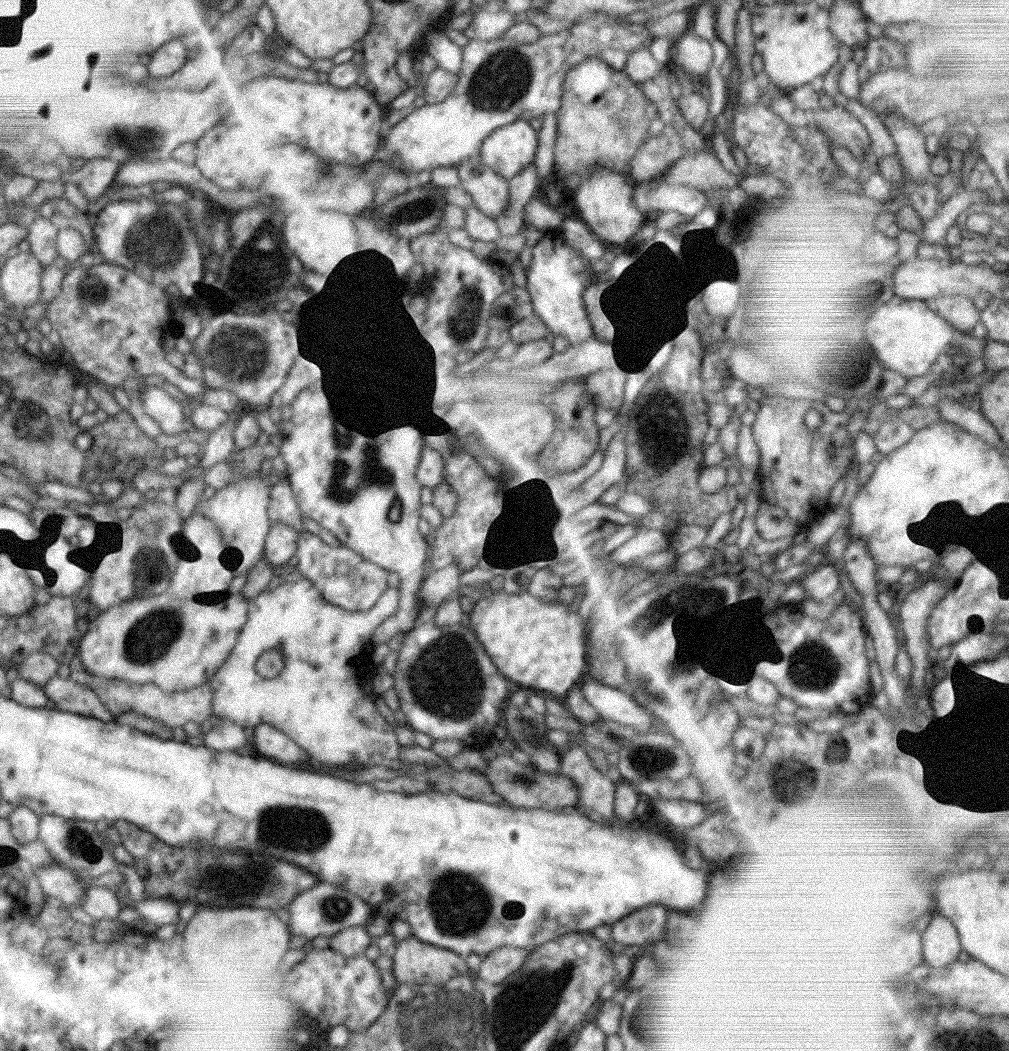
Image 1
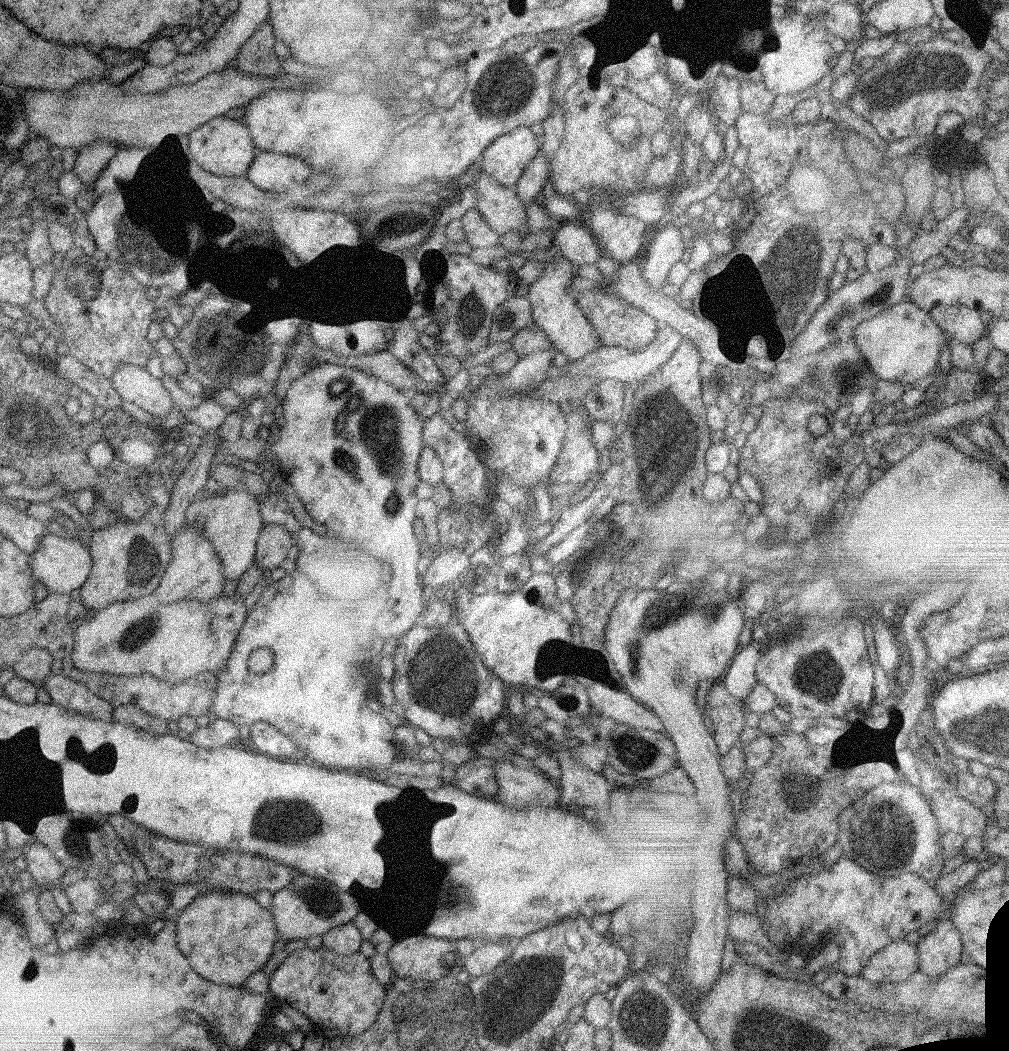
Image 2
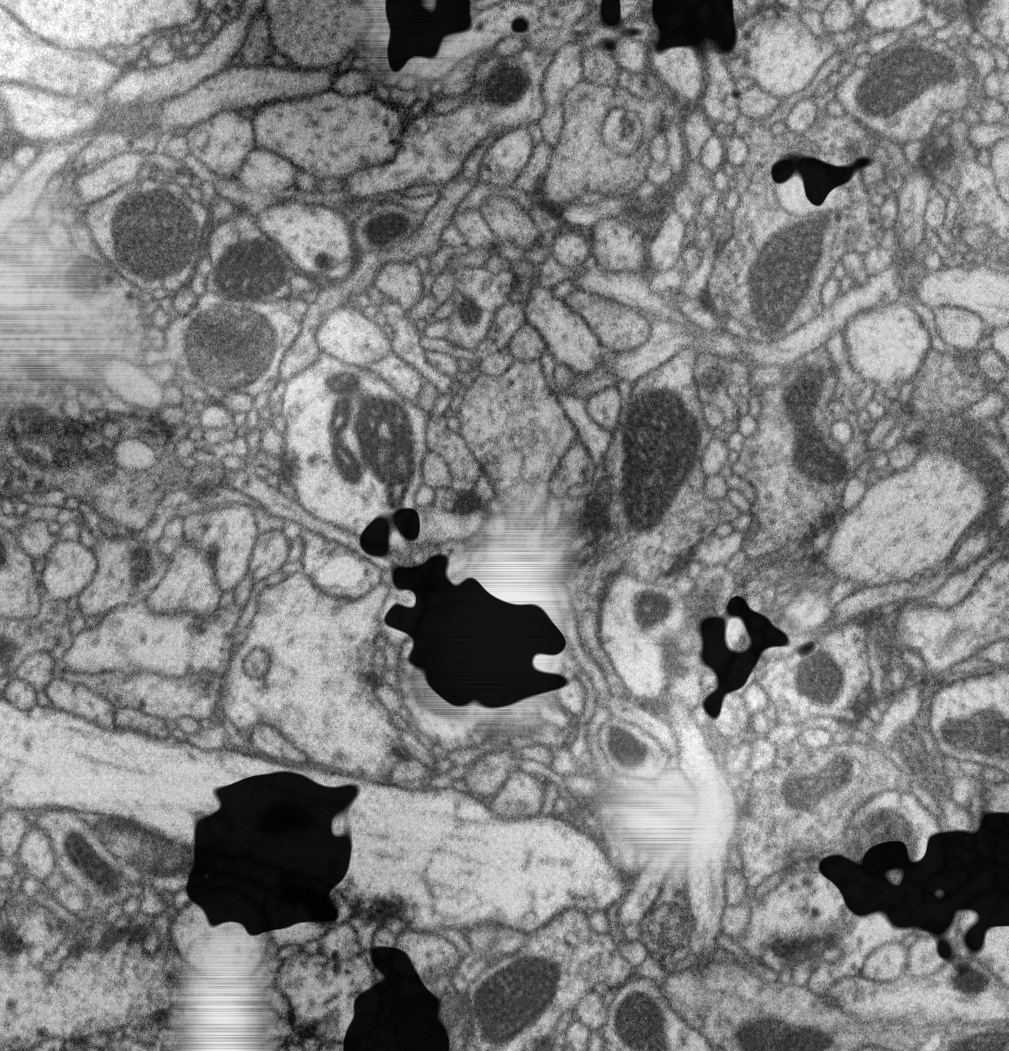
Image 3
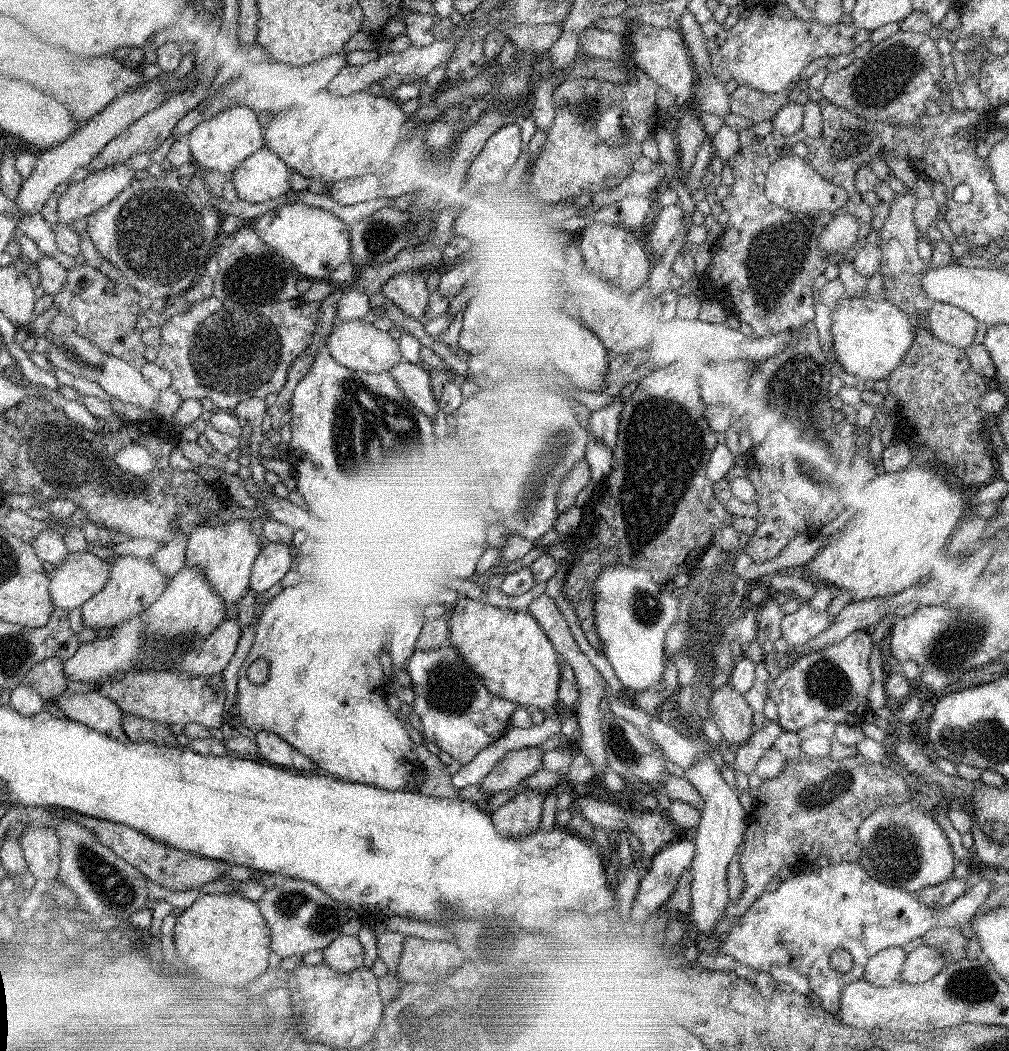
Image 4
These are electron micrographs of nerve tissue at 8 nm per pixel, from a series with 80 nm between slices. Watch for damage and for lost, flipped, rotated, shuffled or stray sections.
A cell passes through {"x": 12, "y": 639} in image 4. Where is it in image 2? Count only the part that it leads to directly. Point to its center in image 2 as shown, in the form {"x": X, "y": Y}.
{"x": 46, "y": 627}

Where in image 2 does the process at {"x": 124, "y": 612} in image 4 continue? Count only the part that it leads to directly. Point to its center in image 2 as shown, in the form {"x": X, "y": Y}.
{"x": 130, "y": 559}

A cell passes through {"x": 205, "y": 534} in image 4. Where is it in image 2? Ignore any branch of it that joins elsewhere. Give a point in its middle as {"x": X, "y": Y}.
{"x": 233, "y": 521}

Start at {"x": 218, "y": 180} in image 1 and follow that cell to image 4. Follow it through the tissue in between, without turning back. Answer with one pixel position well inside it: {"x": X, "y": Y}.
{"x": 222, "y": 143}

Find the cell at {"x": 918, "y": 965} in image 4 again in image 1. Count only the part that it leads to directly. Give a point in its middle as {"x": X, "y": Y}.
{"x": 942, "y": 946}

